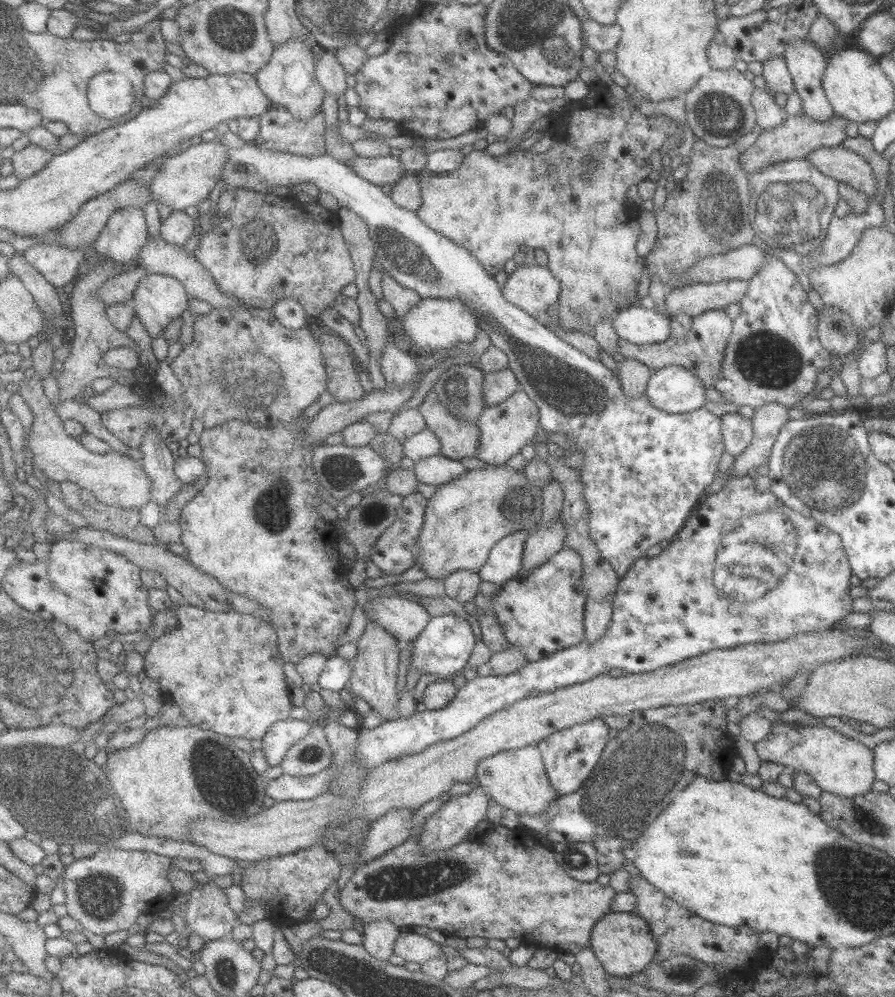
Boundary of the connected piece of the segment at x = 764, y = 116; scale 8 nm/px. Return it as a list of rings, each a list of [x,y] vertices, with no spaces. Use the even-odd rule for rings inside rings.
[[[754,87],[750,96],[750,104],[754,109],[756,124],[763,130],[777,128],[788,118],[784,108],[775,104],[773,93],[766,88]]]

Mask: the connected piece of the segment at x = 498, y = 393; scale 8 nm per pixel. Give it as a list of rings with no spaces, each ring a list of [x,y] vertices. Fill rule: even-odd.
[[[510,368],[494,373],[486,373],[483,383],[484,403],[488,407],[497,406],[501,402],[511,398],[521,387],[517,375]]]

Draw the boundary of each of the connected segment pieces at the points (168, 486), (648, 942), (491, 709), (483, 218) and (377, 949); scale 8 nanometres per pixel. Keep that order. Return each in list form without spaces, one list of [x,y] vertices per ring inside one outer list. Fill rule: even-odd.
[[[150,426],[144,438],[143,467],[152,480],[152,500],[162,508],[167,508],[184,487],[184,482],[177,476],[176,459],[167,443],[158,435],[156,428]]]
[[[609,911],[591,930],[590,949],[601,963],[607,976],[628,977],[633,973],[644,971],[653,961],[656,953],[649,927],[643,917],[633,912]]]
[[[748,475],[739,477],[729,476],[726,478],[725,485],[722,486],[717,493],[702,496],[696,506],[691,509],[685,524],[676,535],[677,538],[671,541],[667,548],[664,550],[661,549],[659,554],[653,557],[645,556],[636,559],[635,562],[631,564],[631,567],[628,568],[627,572],[622,577],[619,577],[620,584],[611,602],[612,616],[609,627],[607,628],[607,632],[599,637],[595,644],[589,646],[582,641],[579,645],[561,650],[555,655],[550,655],[545,659],[531,662],[531,664],[523,666],[521,670],[517,670],[514,673],[503,676],[490,674],[488,676],[474,678],[473,680],[461,683],[455,698],[441,710],[426,709],[420,713],[415,712],[414,715],[408,718],[401,718],[381,724],[373,730],[359,730],[360,744],[356,765],[369,767],[370,770],[373,770],[374,768],[380,767],[382,764],[388,763],[389,759],[414,755],[428,749],[433,744],[457,739],[459,736],[472,731],[473,728],[476,728],[489,716],[510,707],[517,701],[529,697],[529,692],[533,689],[537,689],[543,693],[551,692],[555,689],[572,687],[574,684],[584,683],[596,676],[606,674],[607,669],[611,668],[621,669],[626,673],[644,673],[665,666],[673,666],[677,664],[677,662],[683,662],[683,660],[699,656],[701,653],[705,654],[717,649],[731,649],[749,643],[775,643],[802,633],[819,633],[820,631],[831,629],[837,624],[839,619],[844,619],[851,613],[851,603],[853,600],[851,600],[848,595],[848,587],[850,585],[849,576],[851,576],[852,572],[841,544],[840,535],[817,524],[812,518],[805,517],[791,510],[789,507],[786,507],[781,501],[777,500],[776,496],[770,490],[764,491],[763,493],[755,491],[753,479]]]
[[[600,81],[588,85],[588,95],[585,99],[568,103],[557,109],[556,112],[550,112],[550,127],[552,133],[550,134],[552,143],[550,149],[543,154],[531,154],[530,152],[523,153],[518,149],[513,149],[507,154],[495,157],[488,154],[485,149],[473,150],[465,158],[465,163],[461,166],[459,171],[453,173],[437,174],[424,168],[419,175],[419,184],[423,190],[424,205],[417,211],[417,214],[428,224],[433,230],[444,234],[455,244],[459,244],[461,248],[467,248],[481,262],[481,264],[493,275],[503,270],[503,266],[510,260],[513,260],[519,252],[519,246],[526,246],[528,249],[544,249],[550,257],[549,267],[553,274],[561,281],[561,296],[557,302],[556,310],[560,315],[560,324],[564,326],[564,330],[568,332],[585,332],[585,334],[592,335],[594,326],[602,318],[612,318],[615,312],[619,309],[612,300],[613,292],[626,296],[629,300],[629,305],[637,301],[636,288],[640,281],[640,276],[644,270],[645,258],[637,254],[635,246],[639,237],[639,225],[636,221],[635,212],[626,204],[625,196],[627,189],[631,185],[637,185],[648,177],[653,177],[654,173],[650,167],[649,157],[653,152],[660,151],[663,143],[667,139],[683,139],[683,130],[681,124],[674,122],[667,116],[661,114],[653,114],[650,116],[643,116],[635,105],[631,104],[633,100],[619,100],[607,88],[607,85]]]
[[[381,919],[365,923],[360,927],[363,944],[376,958],[389,960],[393,956],[394,946],[401,929],[391,919]]]

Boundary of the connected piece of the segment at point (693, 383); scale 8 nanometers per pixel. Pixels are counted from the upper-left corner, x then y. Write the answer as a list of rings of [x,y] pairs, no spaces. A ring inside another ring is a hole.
[[[671,365],[654,370],[644,392],[657,410],[683,414],[703,407],[706,402],[704,389],[689,369]]]

